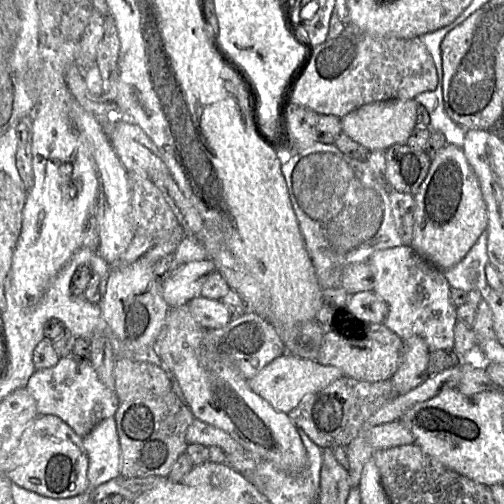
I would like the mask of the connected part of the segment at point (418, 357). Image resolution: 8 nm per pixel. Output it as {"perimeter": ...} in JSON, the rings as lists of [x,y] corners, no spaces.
{"perimeter":[[[412,336],[404,340],[401,365],[391,377],[399,395],[409,392],[427,379],[429,353],[430,349],[423,338]]]}

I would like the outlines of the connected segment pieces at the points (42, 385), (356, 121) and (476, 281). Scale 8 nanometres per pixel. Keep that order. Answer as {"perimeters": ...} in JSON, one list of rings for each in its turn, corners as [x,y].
{"perimeters":[[[[70,356],[60,357],[52,367],[36,369],[26,389],[35,399],[39,415],[59,417],[82,438],[102,420],[114,416],[120,404],[115,391],[100,381],[90,362],[79,362]]],[[[390,99],[363,105],[341,118],[342,132],[369,151],[385,151],[395,144],[407,144],[417,125],[417,106],[415,99]]],[[[486,228],[459,263],[451,268],[440,269],[451,288],[459,288],[466,292],[478,290],[485,297],[489,288],[485,275],[485,266],[489,262],[487,241]]]]}

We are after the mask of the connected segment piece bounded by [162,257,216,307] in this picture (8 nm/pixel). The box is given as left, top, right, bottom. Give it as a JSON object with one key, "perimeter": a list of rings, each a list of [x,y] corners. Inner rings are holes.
{"perimeter":[[[206,257],[189,262],[163,281],[163,297],[169,307],[187,304],[199,296],[201,286],[209,275],[216,272],[214,262]]]}

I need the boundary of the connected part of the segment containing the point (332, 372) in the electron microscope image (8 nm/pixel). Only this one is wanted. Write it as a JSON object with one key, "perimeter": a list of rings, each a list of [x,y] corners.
{"perimeter":[[[286,353],[267,364],[248,380],[248,384],[252,391],[268,401],[276,410],[288,414],[305,396],[327,387],[342,377],[346,376],[335,366],[323,365],[316,360]]]}

